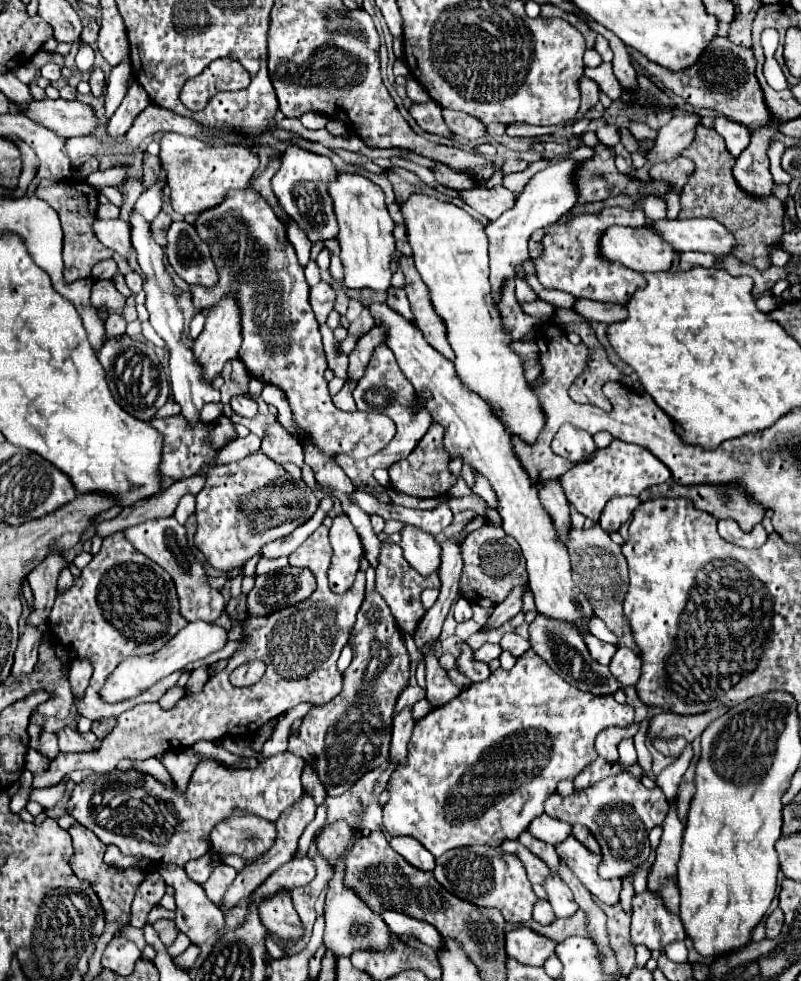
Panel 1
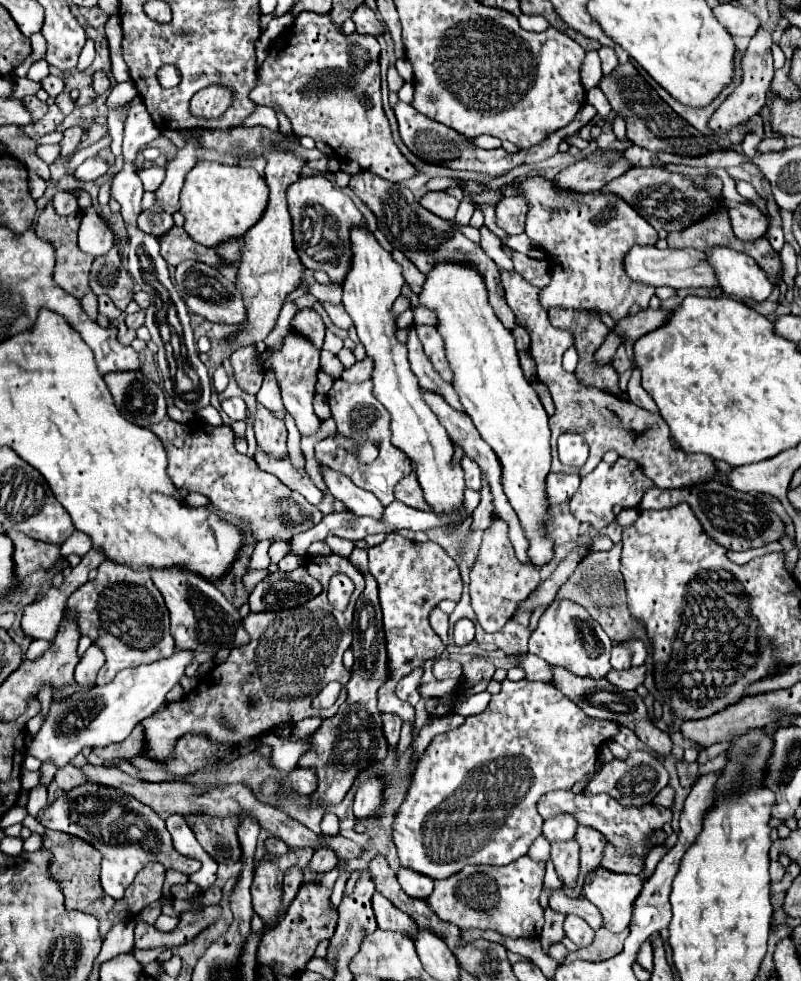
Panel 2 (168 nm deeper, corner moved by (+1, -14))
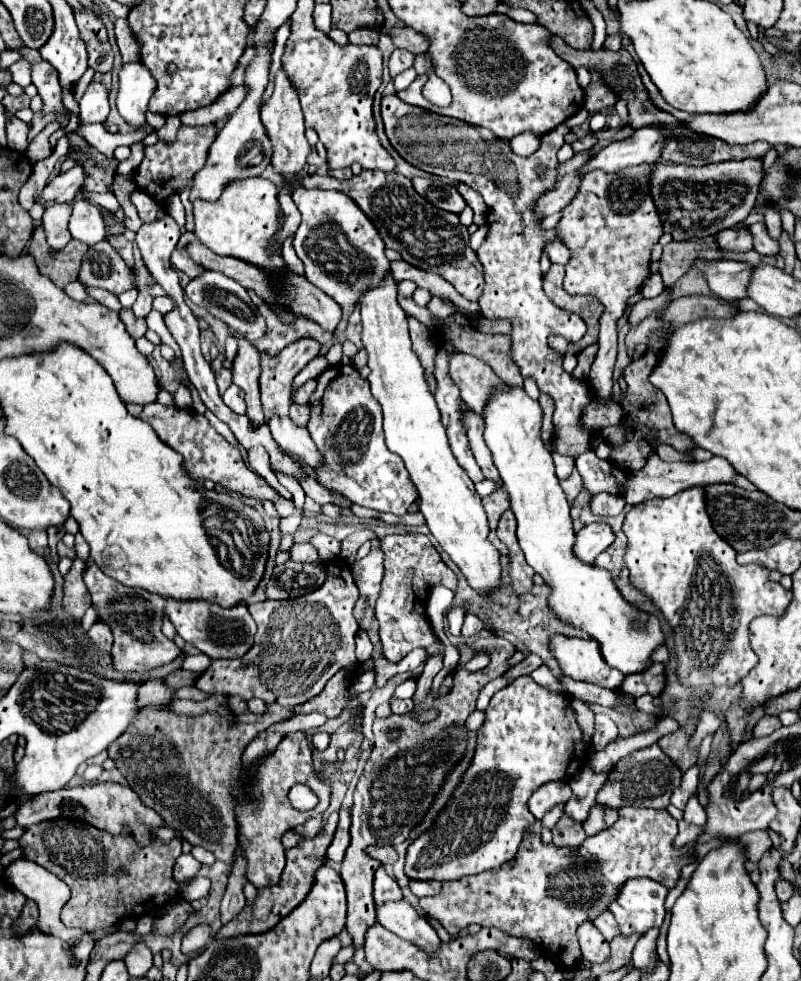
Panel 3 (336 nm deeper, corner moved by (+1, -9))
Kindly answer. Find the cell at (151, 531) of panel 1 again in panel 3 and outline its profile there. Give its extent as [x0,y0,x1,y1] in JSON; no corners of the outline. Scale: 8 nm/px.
[165,598,257,660]

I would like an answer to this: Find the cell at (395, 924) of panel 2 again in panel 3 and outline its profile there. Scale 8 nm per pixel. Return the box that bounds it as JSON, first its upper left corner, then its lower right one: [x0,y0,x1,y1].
[375,866,403,904]

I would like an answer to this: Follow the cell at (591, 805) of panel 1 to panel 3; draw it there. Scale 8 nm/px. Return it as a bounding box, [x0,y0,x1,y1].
[527,782,571,820]

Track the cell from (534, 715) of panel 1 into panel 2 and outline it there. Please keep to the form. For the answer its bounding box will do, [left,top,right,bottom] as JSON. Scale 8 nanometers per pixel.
[393,679,619,879]

